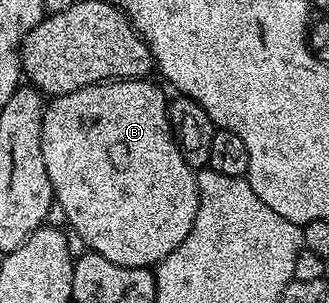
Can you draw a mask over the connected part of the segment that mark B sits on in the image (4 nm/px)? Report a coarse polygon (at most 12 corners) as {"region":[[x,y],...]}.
{"region":[[152,79],[52,97],[43,162],[71,232],[161,263],[199,210]]}

